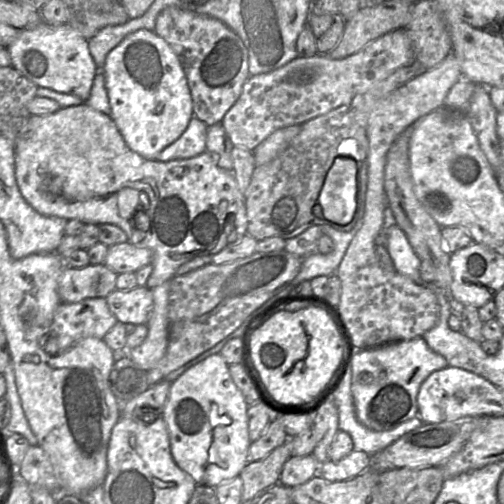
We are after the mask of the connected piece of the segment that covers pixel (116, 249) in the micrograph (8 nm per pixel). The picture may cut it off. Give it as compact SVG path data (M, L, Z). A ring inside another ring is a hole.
M127 241L108 247L104 265L117 274L122 274L136 272L152 261L153 252L150 249L136 247Z

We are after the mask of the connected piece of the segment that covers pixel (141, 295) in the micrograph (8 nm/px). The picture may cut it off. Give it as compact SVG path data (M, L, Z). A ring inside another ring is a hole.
M146 285L130 290L114 289L105 299L111 313L123 324L147 324L153 310L152 290Z

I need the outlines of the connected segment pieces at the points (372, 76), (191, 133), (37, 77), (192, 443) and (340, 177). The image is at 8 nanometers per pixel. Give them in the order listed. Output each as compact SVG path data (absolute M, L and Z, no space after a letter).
M404 29L387 33L357 53L342 59L332 59L328 55L319 53L307 58L297 57L272 72L249 76L239 98L225 114L221 124L234 146L253 151L276 130L297 124L302 125L339 106L349 104L354 96L365 93L398 68L411 66L414 62L412 44Z
M192 117L184 133L173 143L157 154L157 161L188 159L206 151L208 126Z
M42 21L36 27L23 31L8 45L7 49L11 56L12 67L38 87L49 88L60 93L72 94L79 97L83 102L86 102L89 98L95 76L98 73L98 67L89 51L88 40L69 23L53 25Z
M220 353L213 354L193 365L170 385L162 412L170 439L170 452L178 467L188 473L198 485L217 487L240 475L248 463L251 440L248 433L248 405L233 382L229 365Z
M354 159L334 160L319 196L324 218L339 225L351 223L357 209L357 174Z

